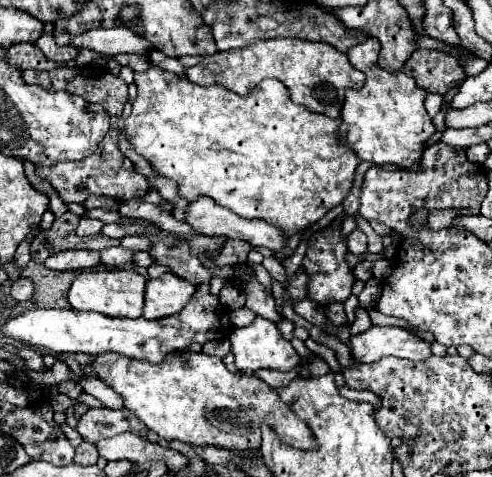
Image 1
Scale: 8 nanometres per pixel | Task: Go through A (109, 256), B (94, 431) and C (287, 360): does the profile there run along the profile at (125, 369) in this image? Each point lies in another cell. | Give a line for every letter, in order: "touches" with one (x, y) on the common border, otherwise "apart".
A: apart
B: touches (135, 417)
C: touches (244, 371)

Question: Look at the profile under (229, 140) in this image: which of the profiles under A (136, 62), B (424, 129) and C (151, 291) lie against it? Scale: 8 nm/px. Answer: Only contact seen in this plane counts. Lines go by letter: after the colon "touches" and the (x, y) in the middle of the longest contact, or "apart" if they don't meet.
A: touches (143, 72)
B: touches (345, 143)
C: apart

